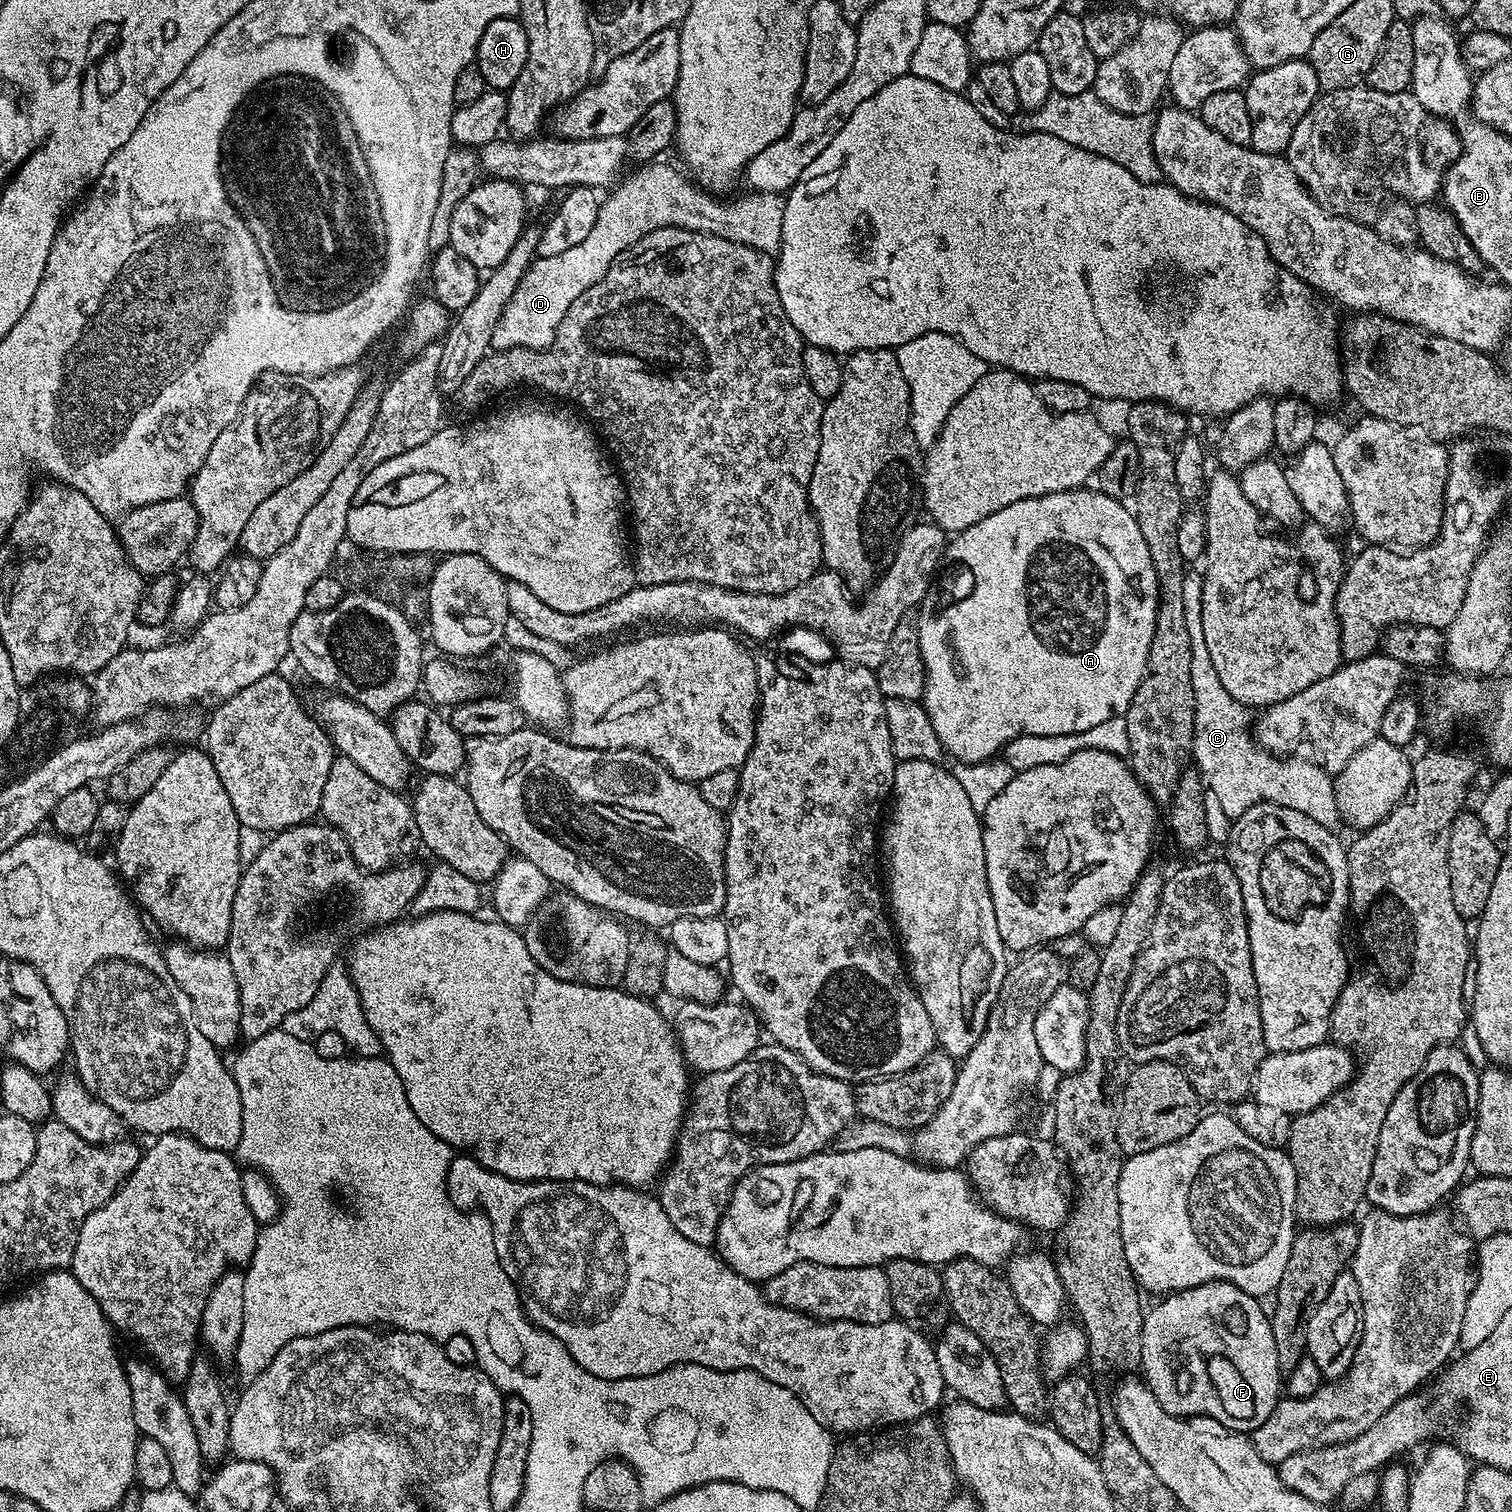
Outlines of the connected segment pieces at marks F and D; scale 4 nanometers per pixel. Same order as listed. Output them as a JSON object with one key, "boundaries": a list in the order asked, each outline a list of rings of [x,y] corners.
{"boundaries":[[[[1212,1280],[1209,1284],[1199,1284],[1193,1288],[1183,1288],[1181,1292],[1173,1292],[1165,1295],[1161,1304],[1156,1304],[1147,1309],[1144,1325],[1142,1326],[1142,1354],[1140,1355],[1140,1368],[1143,1379],[1146,1381],[1154,1398],[1171,1416],[1181,1418],[1196,1418],[1192,1416],[1209,1416],[1217,1420],[1221,1429],[1251,1434],[1274,1410],[1274,1406],[1282,1398],[1282,1375],[1278,1366],[1278,1354],[1274,1351],[1274,1334],[1272,1333],[1272,1321],[1266,1308],[1263,1308],[1261,1301],[1248,1292],[1244,1292],[1238,1286],[1234,1286],[1225,1280]]],[[[652,162],[647,166],[640,166],[632,178],[621,183],[613,196],[603,197],[598,218],[582,242],[578,246],[570,246],[570,250],[562,254],[554,254],[554,258],[537,258],[526,270],[526,274],[520,279],[518,290],[506,302],[506,310],[502,310],[502,318],[498,318],[498,324],[494,326],[492,335],[492,348],[497,352],[511,352],[513,350],[543,350],[549,348],[554,342],[556,327],[566,318],[570,306],[594,282],[598,282],[610,270],[610,266],[616,263],[618,254],[634,242],[638,242],[646,234],[650,234],[659,228],[681,228],[691,232],[701,232],[707,236],[724,238],[726,242],[734,242],[742,246],[748,246],[759,252],[769,254],[779,253],[780,238],[782,236],[782,214],[786,211],[786,200],[779,192],[762,192],[747,194],[742,200],[736,200],[733,204],[719,204],[719,199],[705,194],[691,179],[683,180],[676,173],[672,164],[660,164],[664,162]]]]}

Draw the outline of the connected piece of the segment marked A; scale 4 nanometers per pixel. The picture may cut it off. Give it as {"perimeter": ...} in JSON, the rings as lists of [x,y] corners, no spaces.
{"perimeter":[[[1085,486],[1085,487],[1082,487],[1082,488],[1072,488],[1072,489],[1070,489],[1070,490],[1069,490],[1069,492],[1055,492],[1055,493],[1054,493],[1054,494],[1046,494],[1046,495],[1045,495],[1045,496],[1039,496],[1039,497],[1038,497],[1038,498],[1026,498],[1026,499],[1025,499],[1025,500],[1023,500],[1023,501],[1022,501],[1022,502],[1014,502],[1014,503],[1013,503],[1013,504],[1011,504],[1011,505],[1010,505],[1010,506],[1006,506],[1006,507],[1005,507],[1005,508],[1003,508],[1003,509],[1002,509],[1002,510],[998,510],[998,511],[997,511],[997,512],[995,512],[995,513],[994,513],[994,514],[990,514],[990,518],[982,518],[982,522],[974,522],[974,526],[970,526],[970,527],[969,527],[969,528],[968,528],[968,529],[966,529],[966,531],[964,531],[964,532],[961,532],[961,533],[959,533],[959,535],[957,535],[957,536],[956,536],[956,537],[955,537],[955,539],[953,539],[953,540],[952,540],[952,541],[951,541],[951,544],[953,544],[953,545],[954,545],[954,546],[955,546],[955,548],[956,548],[956,556],[960,556],[960,560],[964,560],[964,561],[966,561],[966,563],[968,563],[968,565],[970,565],[970,566],[971,566],[971,568],[972,568],[972,572],[973,572],[973,574],[975,574],[975,575],[976,575],[976,585],[974,585],[974,590],[973,590],[973,592],[972,592],[972,596],[971,596],[971,597],[970,597],[970,598],[969,598],[969,600],[964,600],[964,604],[956,604],[956,605],[955,605],[955,606],[953,606],[953,607],[951,607],[951,608],[949,608],[949,609],[947,609],[947,611],[945,611],[945,613],[944,613],[944,615],[943,615],[943,618],[942,618],[942,619],[941,619],[941,620],[940,620],[940,623],[939,623],[939,625],[938,625],[938,627],[934,627],[934,626],[929,626],[929,627],[928,627],[928,628],[927,628],[927,629],[926,629],[926,630],[924,630],[924,633],[922,633],[922,635],[921,635],[921,636],[920,636],[920,649],[921,649],[921,650],[922,650],[922,654],[923,654],[923,655],[924,655],[924,668],[925,668],[925,669],[926,669],[926,682],[925,682],[925,683],[924,683],[924,694],[923,694],[923,697],[922,697],[922,703],[923,703],[923,705],[924,705],[924,709],[925,709],[925,710],[926,710],[926,711],[928,711],[928,717],[929,717],[929,718],[930,718],[930,722],[931,722],[931,723],[932,723],[932,725],[933,725],[933,726],[934,726],[934,734],[938,734],[938,738],[939,738],[939,739],[940,739],[940,741],[941,741],[941,742],[942,742],[942,746],[943,746],[943,747],[944,747],[944,750],[945,750],[945,753],[947,753],[947,755],[948,755],[948,756],[949,756],[949,757],[950,757],[950,756],[951,756],[951,755],[952,755],[952,756],[953,756],[953,758],[954,758],[954,759],[953,759],[953,761],[956,761],[956,762],[959,762],[959,763],[961,763],[961,764],[978,764],[978,763],[982,763],[982,761],[984,761],[984,760],[990,760],[990,759],[993,759],[993,757],[995,757],[995,756],[996,756],[996,755],[997,755],[997,753],[999,753],[999,752],[1000,752],[1000,751],[1001,751],[1001,749],[1003,749],[1003,747],[1004,747],[1004,745],[1005,745],[1005,744],[1008,744],[1008,743],[1009,743],[1009,742],[1010,742],[1010,741],[1011,741],[1011,740],[1013,740],[1013,739],[1014,739],[1014,738],[1018,738],[1018,737],[1019,737],[1019,736],[1069,736],[1069,735],[1070,735],[1070,734],[1074,734],[1074,733],[1075,733],[1075,732],[1085,732],[1085,731],[1086,731],[1086,730],[1090,730],[1090,729],[1091,729],[1091,728],[1093,728],[1093,727],[1094,727],[1094,726],[1102,726],[1102,722],[1106,722],[1106,721],[1107,721],[1107,720],[1109,720],[1109,719],[1110,719],[1110,718],[1114,718],[1114,717],[1115,717],[1115,716],[1123,716],[1123,715],[1124,715],[1124,711],[1126,711],[1126,710],[1127,710],[1127,708],[1128,708],[1128,707],[1129,707],[1129,706],[1130,706],[1130,702],[1131,702],[1131,701],[1132,701],[1132,699],[1133,699],[1133,698],[1134,698],[1134,694],[1135,694],[1135,693],[1136,693],[1136,691],[1137,691],[1137,690],[1138,690],[1138,686],[1139,686],[1139,685],[1140,685],[1140,683],[1141,683],[1141,682],[1142,682],[1142,674],[1143,674],[1143,673],[1144,673],[1144,671],[1145,671],[1145,670],[1146,670],[1146,658],[1147,658],[1147,657],[1148,657],[1148,655],[1149,655],[1149,654],[1150,654],[1150,642],[1151,642],[1151,641],[1152,641],[1152,639],[1153,639],[1153,638],[1154,638],[1154,622],[1155,622],[1155,621],[1156,621],[1156,602],[1157,602],[1157,599],[1158,599],[1158,585],[1157,585],[1157,583],[1156,583],[1156,571],[1155,571],[1155,570],[1154,570],[1154,566],[1153,566],[1153,565],[1152,565],[1152,559],[1151,559],[1151,558],[1150,558],[1150,550],[1146,550],[1146,538],[1142,538],[1142,530],[1138,530],[1138,522],[1137,522],[1137,521],[1136,521],[1136,518],[1135,518],[1135,515],[1133,515],[1133,513],[1132,513],[1132,512],[1131,512],[1131,511],[1129,511],[1129,509],[1128,509],[1128,512],[1127,512],[1127,510],[1126,510],[1126,509],[1124,509],[1124,507],[1125,507],[1125,505],[1124,505],[1124,504],[1123,504],[1123,503],[1121,503],[1121,501],[1119,501],[1119,500],[1115,500],[1115,499],[1114,499],[1114,498],[1110,498],[1110,497],[1109,497],[1109,496],[1107,496],[1107,495],[1106,495],[1106,494],[1102,494],[1102,493],[1101,493],[1101,492],[1099,492],[1099,490],[1093,490],[1093,489],[1092,489],[1092,492],[1091,492],[1091,490],[1090,490],[1090,489],[1091,489],[1091,487],[1088,487],[1088,486]]]}

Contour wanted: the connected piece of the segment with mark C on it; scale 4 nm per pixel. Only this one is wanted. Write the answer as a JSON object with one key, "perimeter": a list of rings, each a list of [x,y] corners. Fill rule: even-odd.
{"perimeter":[[[1189,571],[1184,577],[1182,598],[1186,602],[1186,630],[1190,632],[1192,647],[1190,674],[1196,703],[1190,756],[1196,759],[1194,767],[1200,773],[1200,779],[1204,781],[1207,791],[1218,797],[1222,814],[1226,814],[1230,822],[1238,819],[1250,806],[1266,803],[1298,810],[1298,814],[1306,814],[1314,818],[1314,822],[1335,829],[1341,819],[1333,777],[1311,759],[1288,760],[1292,758],[1265,752],[1250,735],[1249,709],[1230,698],[1222,682],[1218,682],[1218,674],[1214,674],[1214,666],[1202,638],[1201,590],[1201,573]]]}

